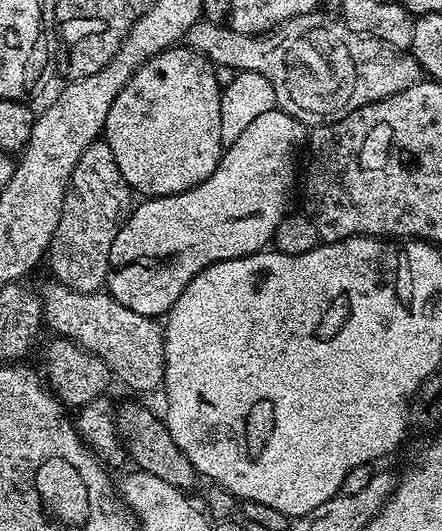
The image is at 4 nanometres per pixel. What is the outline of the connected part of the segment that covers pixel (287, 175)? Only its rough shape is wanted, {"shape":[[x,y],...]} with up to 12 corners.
{"shape":[[261,113],[217,169],[144,198],[105,287],[163,317],[209,265],[264,250],[301,121]]}

